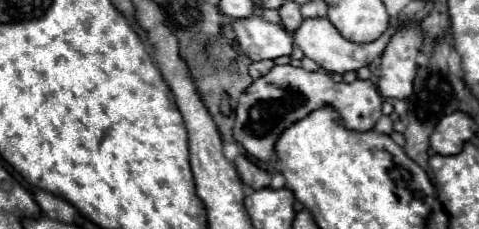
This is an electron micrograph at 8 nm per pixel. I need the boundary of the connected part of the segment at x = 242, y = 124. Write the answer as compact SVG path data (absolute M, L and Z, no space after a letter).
M275 65L267 75L255 79L251 87L241 95L235 109L233 137L245 147L245 151L265 163L275 157L275 143L281 133L293 123L305 119L309 113L321 107L335 107L351 131L371 131L381 117L383 97L371 81L355 79L353 83L335 83L327 73L311 73L293 65Z

